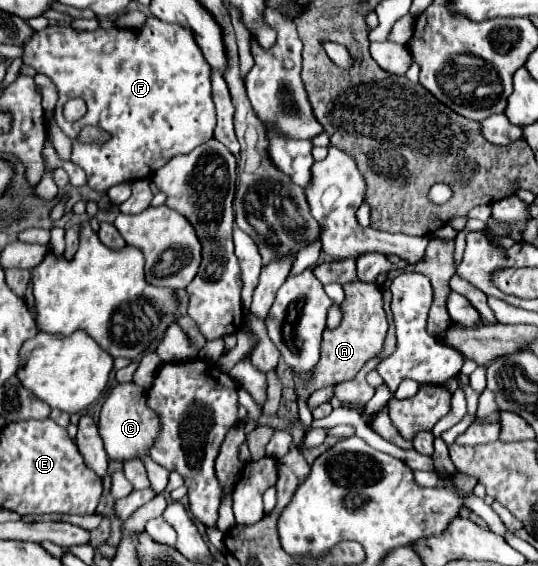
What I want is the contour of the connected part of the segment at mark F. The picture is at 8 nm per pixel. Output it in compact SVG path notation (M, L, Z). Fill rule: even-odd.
M148 16L144 26L136 30L98 28L94 32L76 32L72 26L48 26L36 32L24 44L22 60L54 82L58 90L54 120L72 140L72 162L86 172L88 186L96 192L108 192L108 188L116 184L150 178L168 162L168 158L174 158L176 154L188 154L214 136L216 106L212 102L212 70L200 52L192 30L184 26L168 24L154 16ZM68 98L82 98L88 106L88 112L78 122L68 122L62 116L62 106ZM84 126L102 128L110 134L110 140L102 144L80 142L78 134Z

